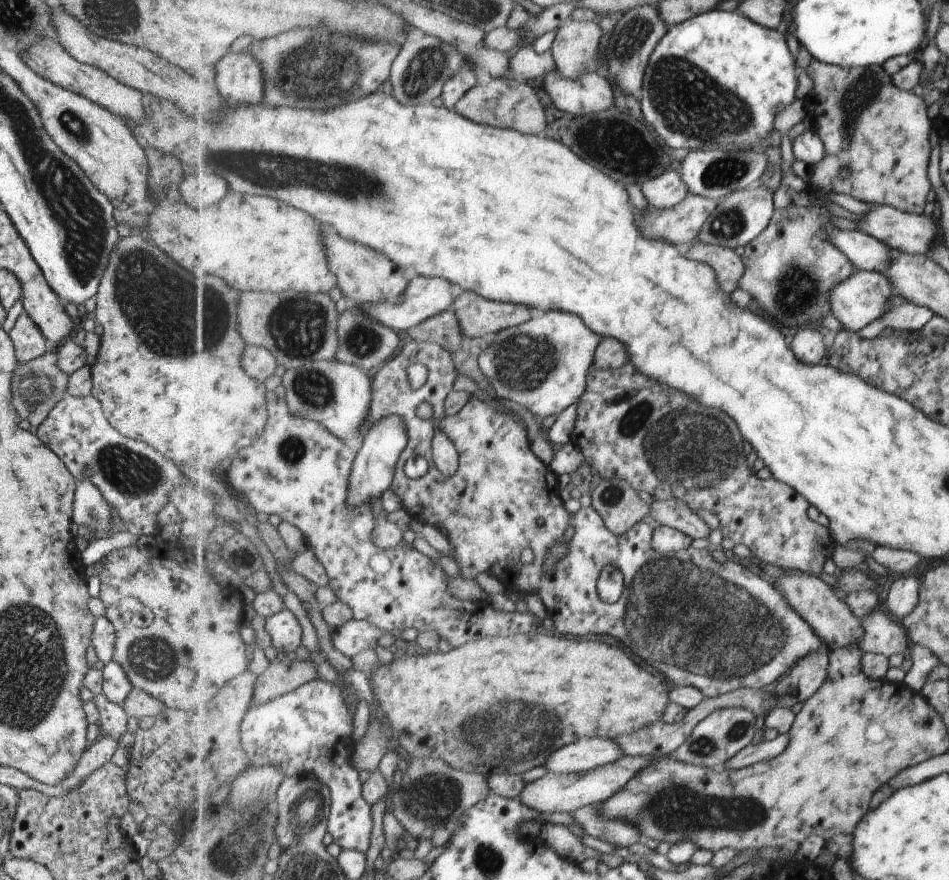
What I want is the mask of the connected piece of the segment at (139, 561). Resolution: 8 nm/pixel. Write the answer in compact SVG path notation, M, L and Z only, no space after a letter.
M177 539L145 547L136 544L117 548L105 556L105 564L98 574L98 597L103 602L104 616L114 628L112 660L123 669L132 687L156 698L166 708L209 709L223 692L221 688L249 668L247 649L250 647L241 638L243 604L237 602L237 596L231 596L231 587L225 592L207 572L215 561L209 554L186 551Z

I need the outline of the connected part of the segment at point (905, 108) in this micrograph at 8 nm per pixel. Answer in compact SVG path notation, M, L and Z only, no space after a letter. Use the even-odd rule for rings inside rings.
M800 44L799 55L795 57L799 70L805 71L812 79L813 89L807 96L804 107L811 119L812 128L826 146L823 160L811 166L812 177L810 191L821 201L829 201L827 193L849 194L867 205L889 205L900 211L921 214L925 206L925 198L929 192L927 180L927 156L931 124L925 116L925 104L921 97L913 96L911 91L896 87L893 79L882 69L882 65L868 67L842 67L817 60ZM848 167L848 174L843 176L841 170Z

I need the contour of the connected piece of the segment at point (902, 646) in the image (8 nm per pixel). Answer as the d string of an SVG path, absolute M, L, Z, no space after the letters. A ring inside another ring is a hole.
M875 608L860 619L863 634L858 647L863 653L879 653L889 658L891 654L907 650L906 632L898 620L887 612Z

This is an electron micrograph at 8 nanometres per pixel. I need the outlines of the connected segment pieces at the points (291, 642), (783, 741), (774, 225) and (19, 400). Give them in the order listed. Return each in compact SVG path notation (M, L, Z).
M285 608L265 621L265 630L270 635L271 644L278 650L279 655L293 655L301 646L301 638L303 638L303 628L297 616Z
M789 734L779 735L775 740L765 741L745 747L739 754L728 760L724 768L741 770L761 761L768 761L780 755L790 741Z
M810 205L777 209L769 226L744 247L742 259L746 265L746 273L742 276L741 290L747 290L759 306L775 318L775 322L789 328L805 328L819 326L823 318L832 312L831 297L834 288L844 283L855 271L852 260L830 239L836 227L831 220L831 212L826 207Z
M56 349L43 353L24 363L17 363L11 373L10 403L20 420L27 420L38 427L53 405L66 393L69 375L64 373L57 362Z

